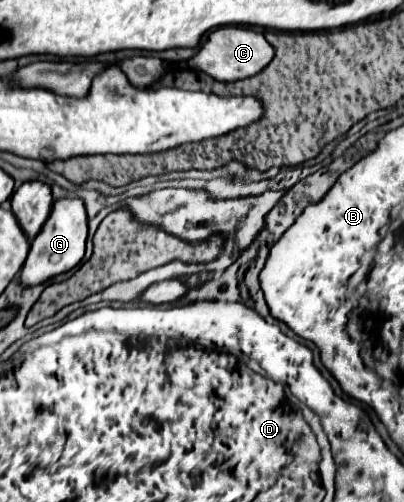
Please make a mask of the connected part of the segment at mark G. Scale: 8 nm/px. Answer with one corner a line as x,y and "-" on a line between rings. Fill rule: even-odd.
77,197
57,199
53,203
53,211
51,211
49,219
45,221
41,233
31,243
31,251
29,251
23,271
21,271
21,283
39,285
63,271
73,269
85,255
85,241
89,235
87,223
89,223
89,217
87,217
83,199
77,199

